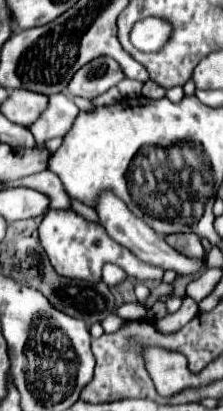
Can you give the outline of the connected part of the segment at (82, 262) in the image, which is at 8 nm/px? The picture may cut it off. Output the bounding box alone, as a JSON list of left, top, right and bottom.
[39,211,163,281]

